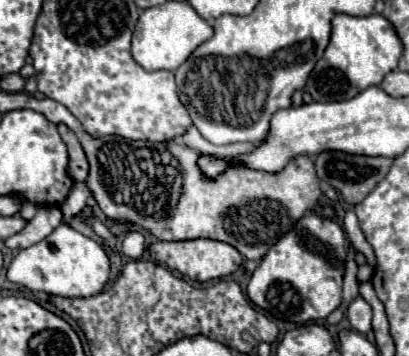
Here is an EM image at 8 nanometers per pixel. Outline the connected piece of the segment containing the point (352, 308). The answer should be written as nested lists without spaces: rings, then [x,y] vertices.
[[[360,296],[348,306],[346,316],[354,330],[358,330],[362,334],[368,334],[372,330],[372,308]]]

